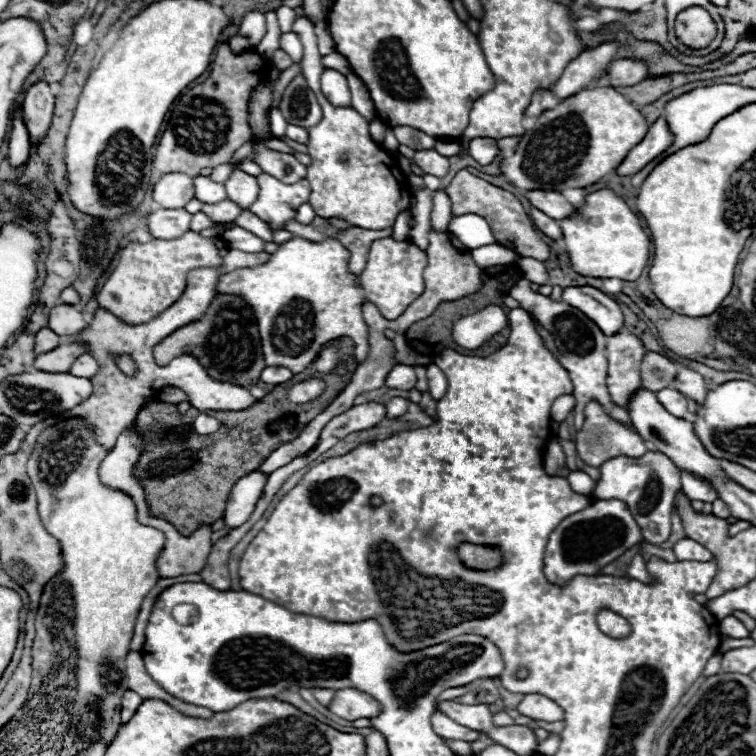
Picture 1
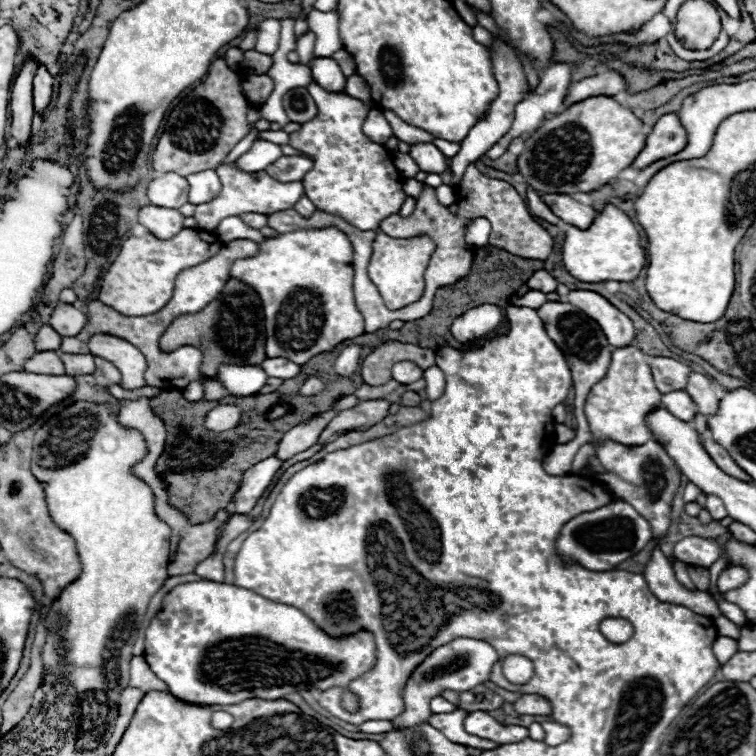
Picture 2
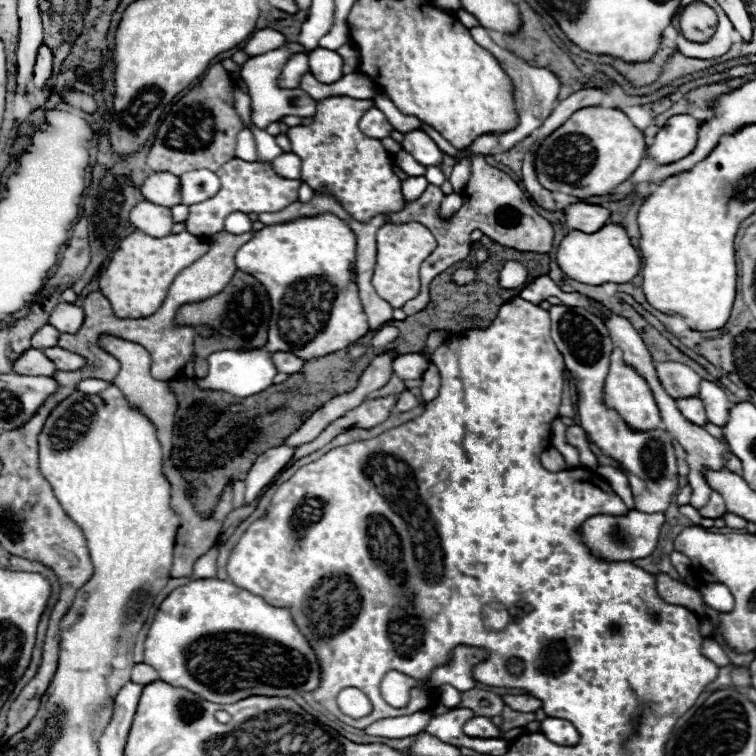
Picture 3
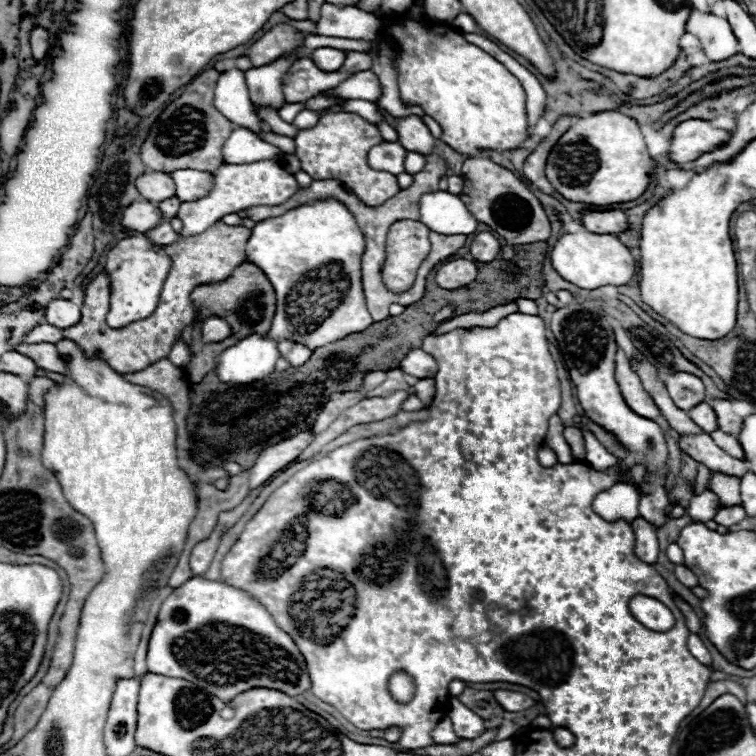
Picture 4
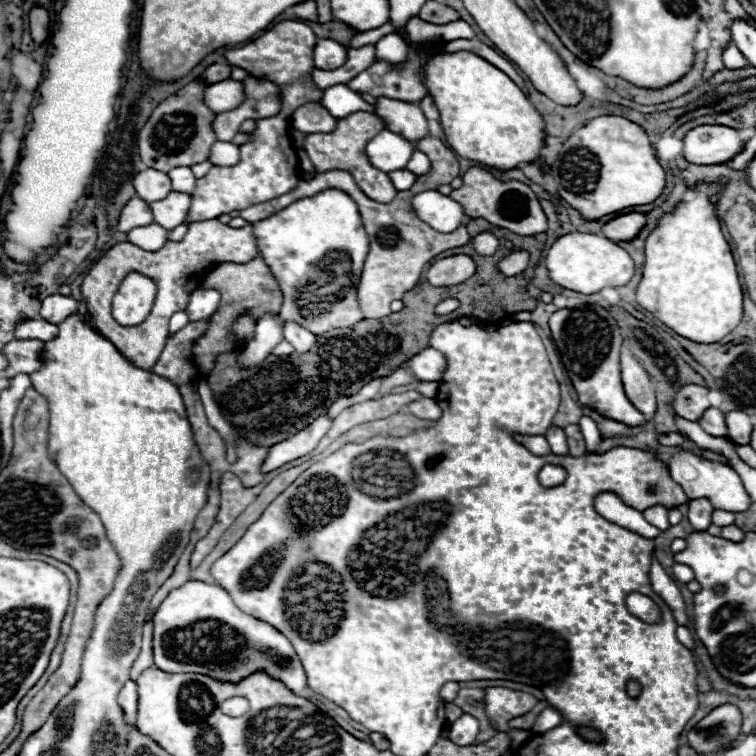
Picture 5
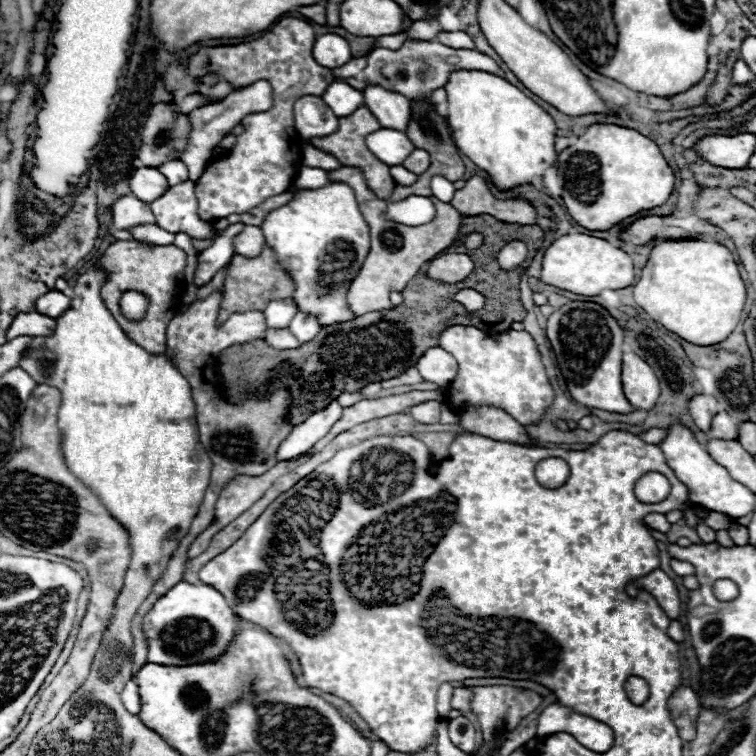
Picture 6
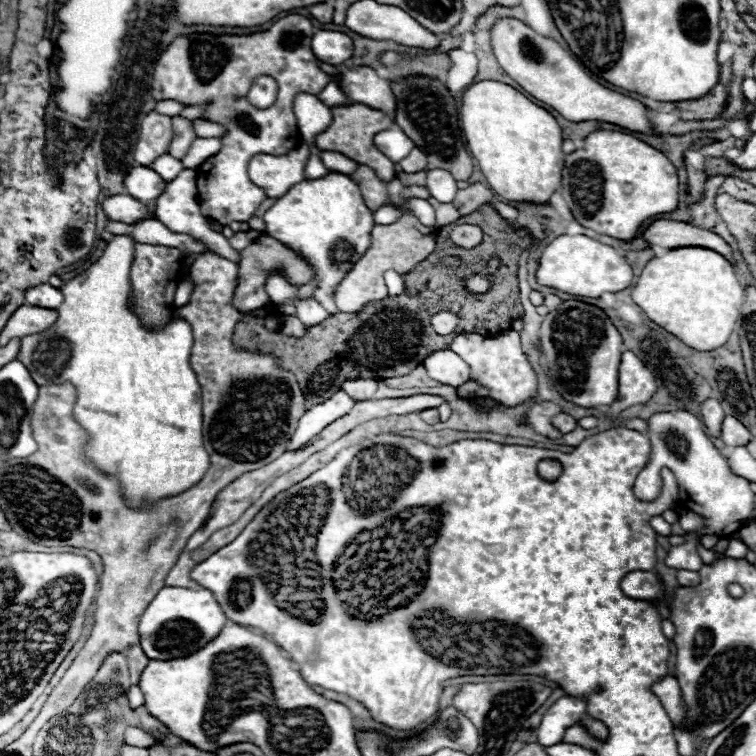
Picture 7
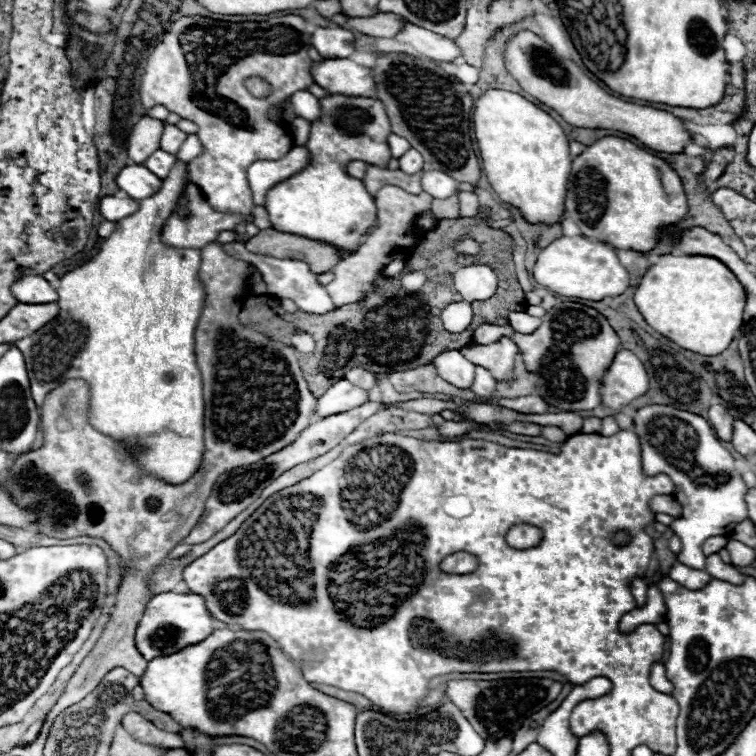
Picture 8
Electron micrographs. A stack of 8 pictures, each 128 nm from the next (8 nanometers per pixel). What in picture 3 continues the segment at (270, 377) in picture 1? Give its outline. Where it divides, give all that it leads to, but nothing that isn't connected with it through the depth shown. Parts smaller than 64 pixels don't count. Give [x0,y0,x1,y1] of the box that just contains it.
[274,352,304,374]

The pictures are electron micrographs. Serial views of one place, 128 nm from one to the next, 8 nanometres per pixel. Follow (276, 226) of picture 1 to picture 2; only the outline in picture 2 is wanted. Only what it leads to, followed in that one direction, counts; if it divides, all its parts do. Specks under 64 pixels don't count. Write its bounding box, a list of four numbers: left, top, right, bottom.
[194,164,304,230]

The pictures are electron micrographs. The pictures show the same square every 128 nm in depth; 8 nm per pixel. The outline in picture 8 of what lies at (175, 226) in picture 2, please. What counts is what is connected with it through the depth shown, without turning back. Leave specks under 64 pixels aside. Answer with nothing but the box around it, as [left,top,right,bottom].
[98,196,138,222]

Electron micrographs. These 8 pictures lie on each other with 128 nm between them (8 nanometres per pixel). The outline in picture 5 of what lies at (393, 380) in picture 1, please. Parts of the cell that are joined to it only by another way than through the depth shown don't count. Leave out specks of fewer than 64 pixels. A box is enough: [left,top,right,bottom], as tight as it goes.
[408,348,448,382]

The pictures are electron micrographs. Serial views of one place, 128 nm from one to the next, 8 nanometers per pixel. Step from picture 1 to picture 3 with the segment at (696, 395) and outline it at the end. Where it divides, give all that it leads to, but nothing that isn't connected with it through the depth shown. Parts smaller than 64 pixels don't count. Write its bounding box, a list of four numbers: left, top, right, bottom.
[700,380,732,426]

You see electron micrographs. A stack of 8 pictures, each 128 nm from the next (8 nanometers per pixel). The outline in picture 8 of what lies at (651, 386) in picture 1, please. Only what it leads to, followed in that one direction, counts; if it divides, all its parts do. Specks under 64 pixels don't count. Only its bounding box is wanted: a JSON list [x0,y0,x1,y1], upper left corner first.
[708,404,734,442]

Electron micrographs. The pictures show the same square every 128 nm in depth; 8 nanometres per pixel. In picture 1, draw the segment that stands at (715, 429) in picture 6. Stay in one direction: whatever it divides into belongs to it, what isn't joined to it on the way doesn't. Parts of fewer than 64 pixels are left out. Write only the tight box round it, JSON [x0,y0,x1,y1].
[656,388,694,420]

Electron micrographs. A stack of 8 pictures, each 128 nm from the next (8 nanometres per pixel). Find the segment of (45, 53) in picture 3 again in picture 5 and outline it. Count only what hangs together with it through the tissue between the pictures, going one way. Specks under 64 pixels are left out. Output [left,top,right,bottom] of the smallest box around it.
[28,8,50,44]

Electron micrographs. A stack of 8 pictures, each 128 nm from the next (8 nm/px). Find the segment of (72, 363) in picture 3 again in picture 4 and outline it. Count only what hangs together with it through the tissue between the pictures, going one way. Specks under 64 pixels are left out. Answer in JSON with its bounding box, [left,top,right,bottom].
[14,342,66,372]

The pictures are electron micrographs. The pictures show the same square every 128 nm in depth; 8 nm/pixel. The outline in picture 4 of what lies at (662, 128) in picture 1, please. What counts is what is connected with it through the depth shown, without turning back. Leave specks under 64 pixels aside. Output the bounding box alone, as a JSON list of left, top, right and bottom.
[670,120,730,164]

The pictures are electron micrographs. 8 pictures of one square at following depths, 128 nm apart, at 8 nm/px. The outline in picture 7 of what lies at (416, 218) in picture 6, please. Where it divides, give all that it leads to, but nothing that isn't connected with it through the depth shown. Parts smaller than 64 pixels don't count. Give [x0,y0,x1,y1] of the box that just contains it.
[374,200,436,226]

